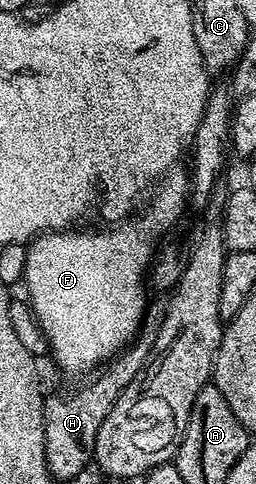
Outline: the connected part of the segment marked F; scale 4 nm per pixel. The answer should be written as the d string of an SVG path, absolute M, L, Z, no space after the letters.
M179 169L164 175L157 187L159 192L150 196L151 212L141 216L136 223L127 221L116 226L119 227L116 231L64 229L36 235L30 240L26 248L22 282L27 283L26 298L47 339L49 355L55 358L55 363L61 370L91 371L95 366L98 368L104 361L116 358L139 334L144 322L143 310L147 307L148 288L145 280L157 254L155 239L162 240L168 234L166 231L182 217L183 206L187 207L189 203L188 180L188 176L184 172L182 175Z

